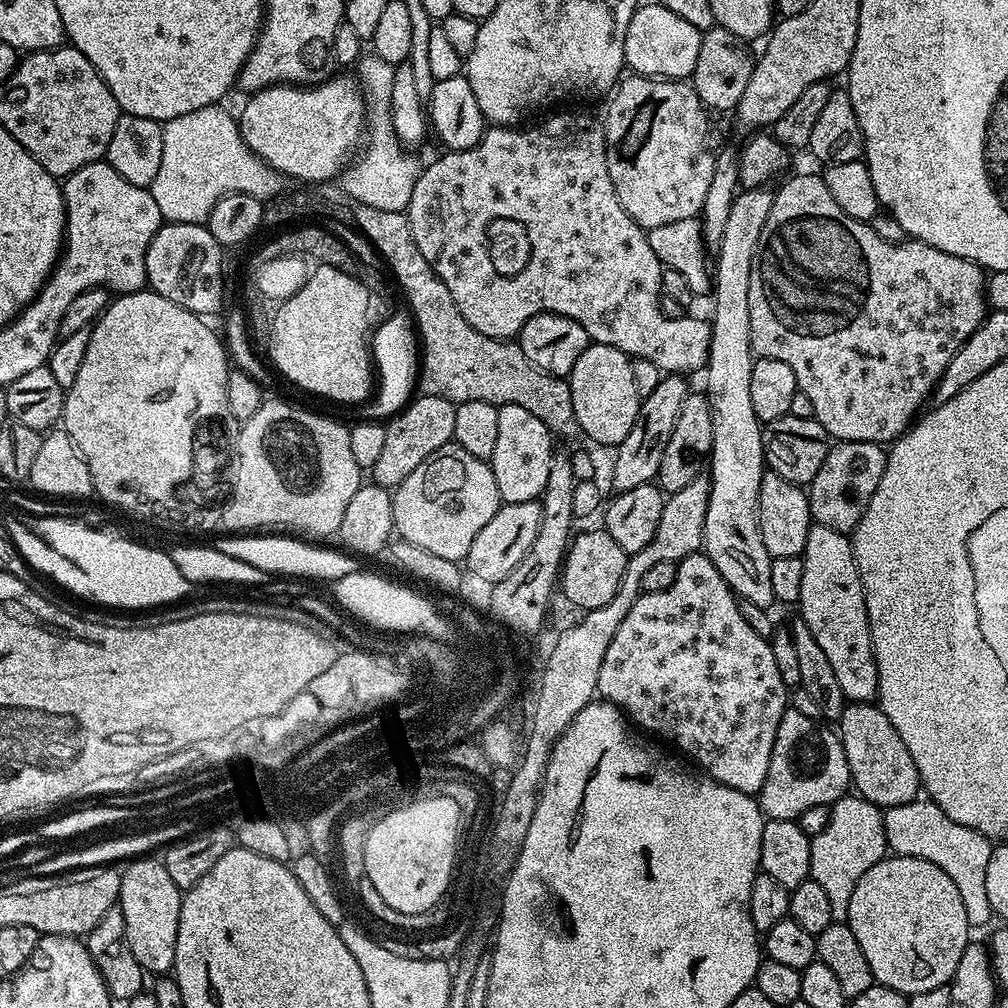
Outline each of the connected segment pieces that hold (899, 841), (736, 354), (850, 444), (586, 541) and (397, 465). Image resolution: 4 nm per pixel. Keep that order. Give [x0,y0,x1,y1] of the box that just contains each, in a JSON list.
[[883,798,993,909],[702,187,774,609],[806,440,888,533],[560,529,628,611],[370,395,456,490]]

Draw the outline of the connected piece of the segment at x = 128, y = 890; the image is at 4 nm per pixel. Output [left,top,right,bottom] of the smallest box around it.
[118,858,182,974]

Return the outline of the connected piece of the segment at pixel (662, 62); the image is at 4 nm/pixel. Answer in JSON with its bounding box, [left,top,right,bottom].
[624,2,701,81]

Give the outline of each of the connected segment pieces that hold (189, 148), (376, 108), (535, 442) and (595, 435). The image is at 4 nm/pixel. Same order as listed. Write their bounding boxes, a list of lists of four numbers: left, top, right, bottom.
[[150,104,285,224],[338,54,422,212],[490,404,554,504],[567,342,641,446]]

